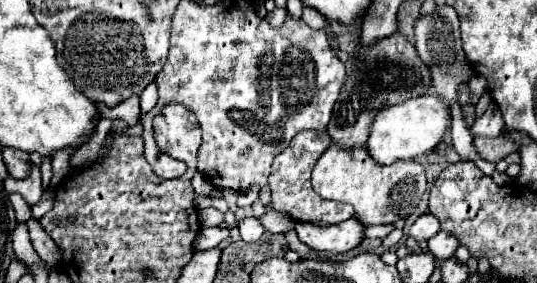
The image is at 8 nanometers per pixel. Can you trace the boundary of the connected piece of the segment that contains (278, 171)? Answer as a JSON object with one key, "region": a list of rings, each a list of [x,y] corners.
{"region":[[[303,130],[303,132],[293,136],[291,144],[273,160],[273,170],[271,170],[271,176],[269,176],[269,186],[271,186],[271,192],[273,192],[273,210],[289,214],[293,220],[315,222],[315,224],[321,224],[321,226],[343,222],[343,220],[347,220],[355,214],[351,210],[351,206],[347,206],[347,204],[321,200],[319,194],[312,188],[312,170],[317,164],[317,158],[329,148],[329,144],[331,144],[331,138],[329,138],[327,132]]]}

